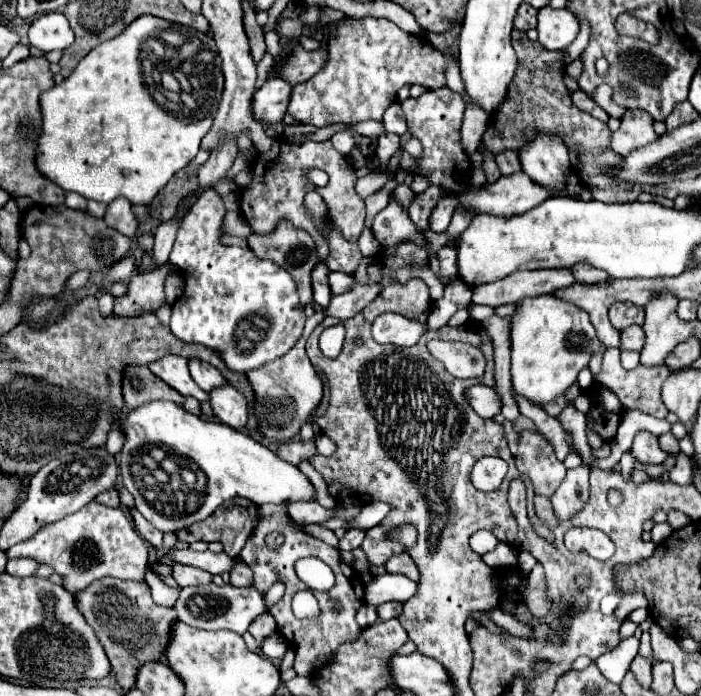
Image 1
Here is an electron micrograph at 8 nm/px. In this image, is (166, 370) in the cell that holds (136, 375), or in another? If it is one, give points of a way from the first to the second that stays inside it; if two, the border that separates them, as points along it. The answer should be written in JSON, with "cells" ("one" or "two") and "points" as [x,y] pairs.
{"cells":"two","points":[[148,365],[149,370],[155,376],[164,380],[171,388],[174,388],[181,396],[185,397]]}

